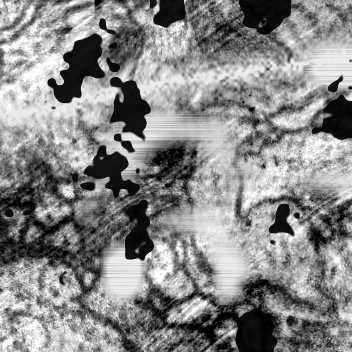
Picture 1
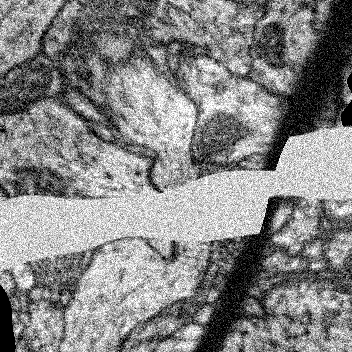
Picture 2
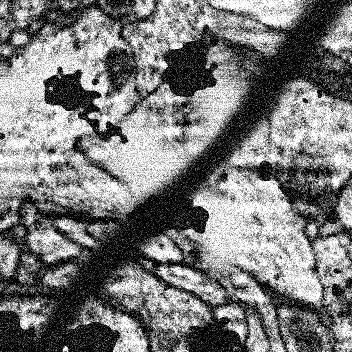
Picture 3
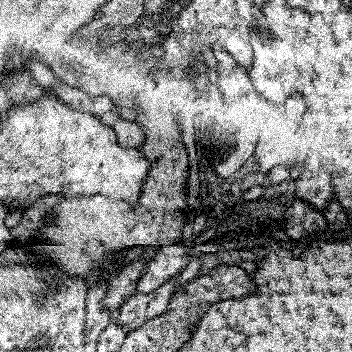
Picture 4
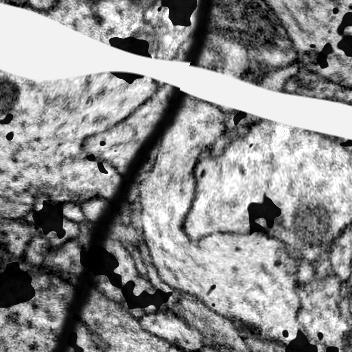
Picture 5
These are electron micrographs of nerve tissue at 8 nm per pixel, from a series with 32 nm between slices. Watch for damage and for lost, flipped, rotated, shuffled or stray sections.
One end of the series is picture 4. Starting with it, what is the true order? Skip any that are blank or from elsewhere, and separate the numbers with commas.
4, 1, 5, 3, 2

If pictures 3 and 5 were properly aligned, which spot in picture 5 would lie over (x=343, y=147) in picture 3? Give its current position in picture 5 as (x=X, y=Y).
(x=343, y=192)

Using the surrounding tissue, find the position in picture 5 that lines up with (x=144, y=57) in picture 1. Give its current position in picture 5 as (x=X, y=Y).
(x=163, y=46)

